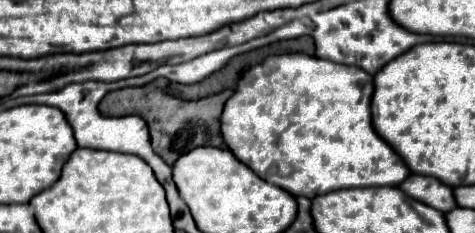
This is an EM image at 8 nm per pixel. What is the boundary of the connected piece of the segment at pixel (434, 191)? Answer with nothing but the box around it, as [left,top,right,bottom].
[400,175,458,211]

